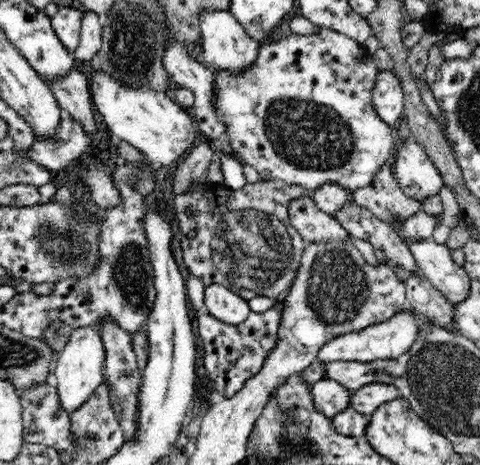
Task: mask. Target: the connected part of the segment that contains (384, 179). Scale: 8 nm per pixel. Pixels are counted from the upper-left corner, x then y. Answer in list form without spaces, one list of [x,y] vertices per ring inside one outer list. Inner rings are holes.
[[[393,147],[386,164],[374,175],[368,186],[352,191],[353,204],[370,210],[380,221],[398,228],[404,220],[424,210],[422,200],[406,195],[394,179],[392,162],[396,149]]]

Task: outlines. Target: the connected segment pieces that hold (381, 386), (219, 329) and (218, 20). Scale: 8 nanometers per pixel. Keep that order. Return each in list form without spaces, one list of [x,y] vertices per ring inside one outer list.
[[[380,382],[366,384],[353,392],[350,407],[369,419],[384,402],[390,402],[399,397],[397,386],[392,384]]]
[[[284,308],[265,310],[260,314],[251,312],[241,325],[227,325],[210,315],[197,315],[198,336],[204,350],[204,368],[208,372],[214,390],[225,399],[230,399],[239,392],[245,383],[260,374],[265,368],[266,358],[278,346],[278,330],[284,318]]]
[[[229,10],[220,12],[202,12],[201,22],[202,39],[200,40],[199,58],[212,72],[220,74],[242,74],[252,68],[257,60],[259,43],[254,42],[244,33],[244,29],[231,16]]]

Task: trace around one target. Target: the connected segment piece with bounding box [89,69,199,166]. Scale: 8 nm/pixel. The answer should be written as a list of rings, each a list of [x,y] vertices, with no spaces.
[[[95,69],[90,76],[89,89],[96,110],[104,117],[103,126],[117,140],[126,140],[138,148],[151,163],[176,164],[182,160],[186,150],[196,139],[196,122],[192,122],[189,109],[176,104],[166,92],[148,88],[129,88],[122,86],[110,76]]]

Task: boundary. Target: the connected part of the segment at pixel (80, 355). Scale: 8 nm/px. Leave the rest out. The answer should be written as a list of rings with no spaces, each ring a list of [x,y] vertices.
[[[94,325],[78,327],[71,332],[64,350],[58,352],[53,369],[53,381],[58,388],[60,407],[72,414],[86,403],[90,394],[106,382],[105,348],[98,328]]]

